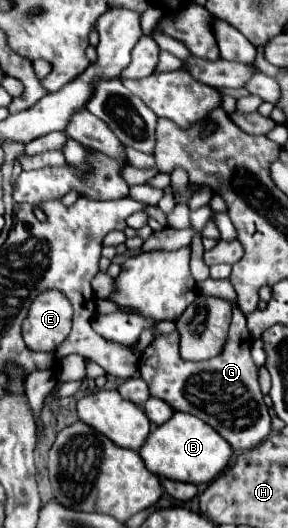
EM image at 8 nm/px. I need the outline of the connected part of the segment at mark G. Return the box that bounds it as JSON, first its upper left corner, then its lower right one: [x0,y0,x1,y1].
[139,307,271,451]

